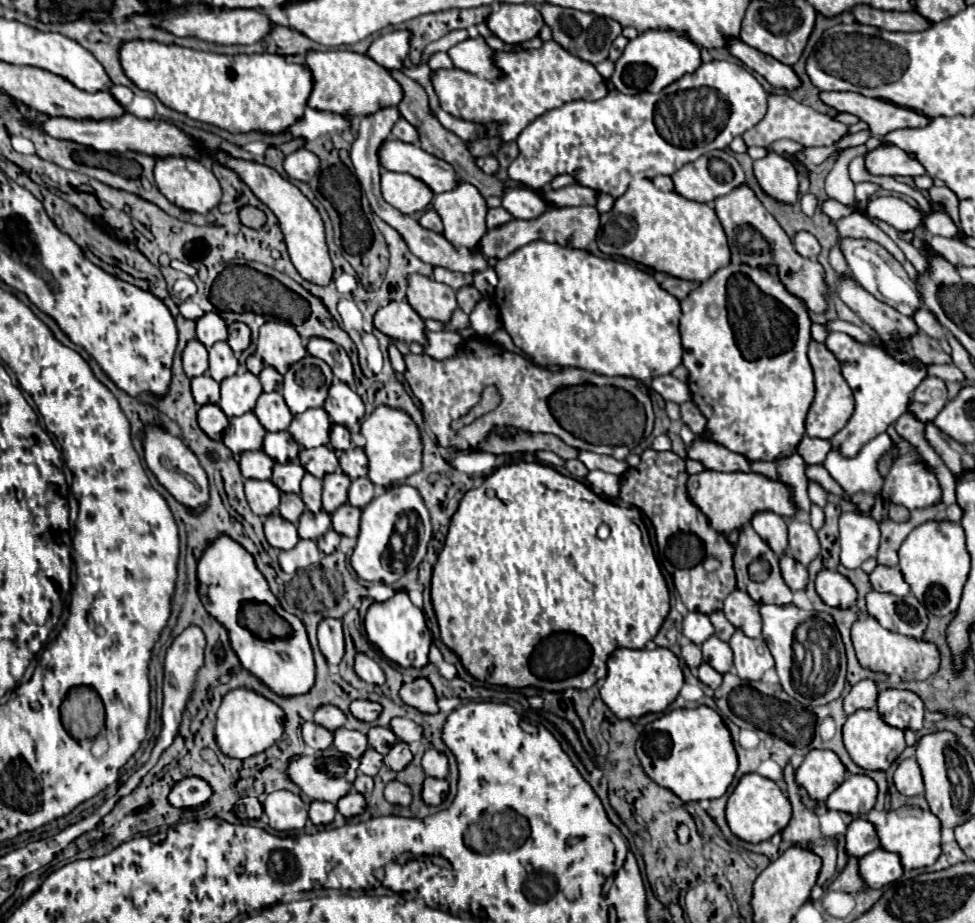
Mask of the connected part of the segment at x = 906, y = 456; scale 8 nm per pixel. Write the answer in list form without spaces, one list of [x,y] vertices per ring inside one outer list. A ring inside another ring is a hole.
[[[888,429],[892,441],[900,447],[900,455],[894,459],[886,479],[884,479],[884,493],[890,497],[892,503],[898,503],[898,505],[904,505],[908,507],[910,511],[912,509],[926,509],[926,507],[932,507],[932,505],[938,505],[940,503],[940,497],[942,497],[942,489],[938,485],[938,479],[934,473],[926,471],[926,465],[922,461],[922,457],[918,455],[918,451],[904,439],[898,437],[898,433],[894,429]]]

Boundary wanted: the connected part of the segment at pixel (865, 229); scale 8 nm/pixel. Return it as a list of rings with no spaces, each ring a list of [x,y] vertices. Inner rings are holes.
[[[850,213],[848,217],[842,217],[840,221],[834,221],[838,237],[852,237],[852,239],[870,239],[880,243],[884,249],[888,249],[900,263],[906,261],[902,249],[880,229],[876,227],[872,221],[868,221],[862,213]]]

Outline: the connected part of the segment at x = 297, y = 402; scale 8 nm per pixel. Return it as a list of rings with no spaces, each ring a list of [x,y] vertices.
[[[306,355],[296,361],[292,369],[284,375],[282,395],[290,411],[304,413],[310,407],[322,407],[328,395],[328,387],[332,383],[332,371],[326,361]]]

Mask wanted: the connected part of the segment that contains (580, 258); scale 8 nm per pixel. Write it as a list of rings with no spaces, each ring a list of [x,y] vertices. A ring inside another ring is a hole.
[[[532,241],[506,259],[500,259],[496,263],[496,273],[498,273],[498,287],[494,293],[494,303],[500,309],[500,317],[504,323],[506,333],[512,337],[514,345],[524,351],[528,357],[532,357],[534,363],[538,365],[562,365],[562,367],[578,367],[586,371],[594,371],[600,375],[608,377],[634,377],[642,383],[652,381],[658,375],[668,375],[672,369],[676,369],[682,363],[682,343],[680,343],[680,333],[678,333],[678,321],[680,321],[680,301],[672,297],[668,291],[664,291],[652,275],[646,271],[630,265],[630,263],[620,263],[612,259],[600,259],[594,257],[588,251],[582,249],[570,249],[570,247],[560,247],[556,243],[546,243],[546,241]]]

